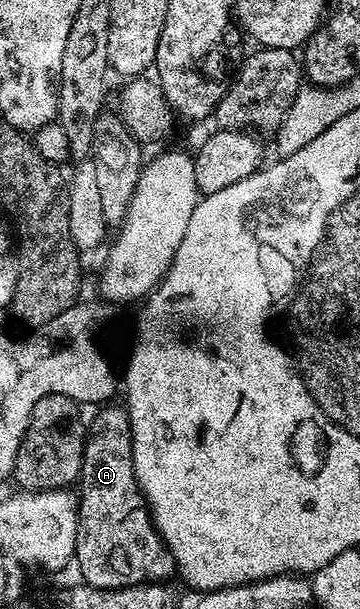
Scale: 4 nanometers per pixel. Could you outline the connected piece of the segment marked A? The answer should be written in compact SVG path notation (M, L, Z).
M105 406L90 423L84 436L84 456L80 466L78 480L78 510L76 512L76 554L75 566L80 566L80 575L85 584L93 587L100 583L100 571L108 571L108 567L116 567L120 575L112 575L116 583L124 583L128 587L128 579L139 579L141 584L153 581L164 581L168 574L177 570L176 562L169 554L164 540L152 526L152 516L145 504L144 495L136 484L134 461L132 460L132 430L127 410L123 406Z

